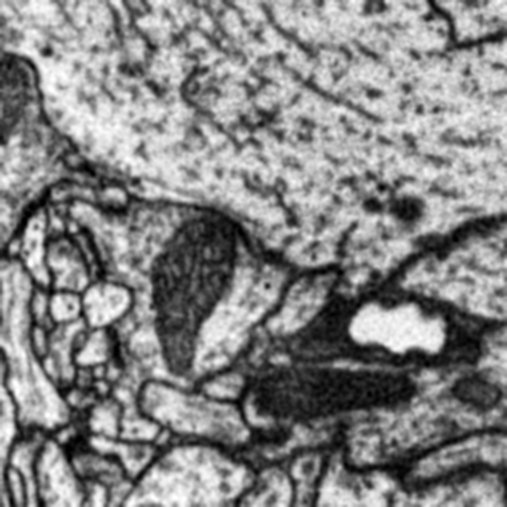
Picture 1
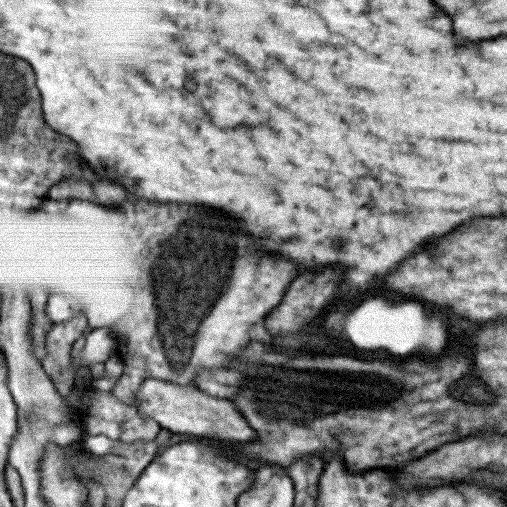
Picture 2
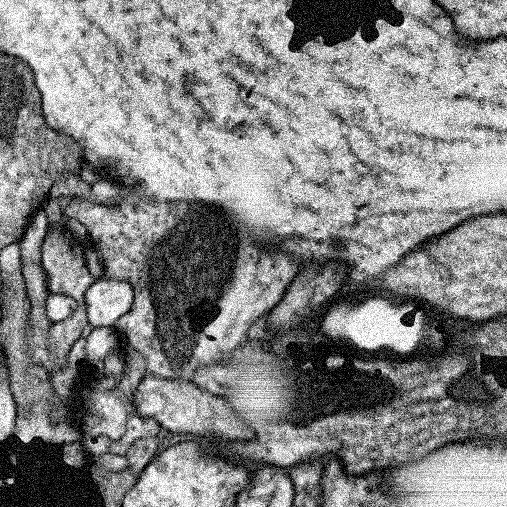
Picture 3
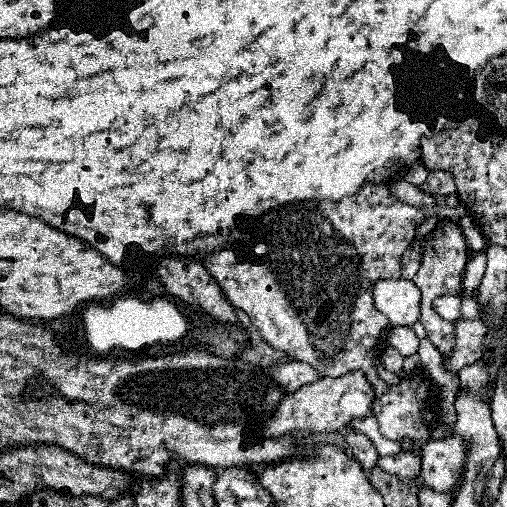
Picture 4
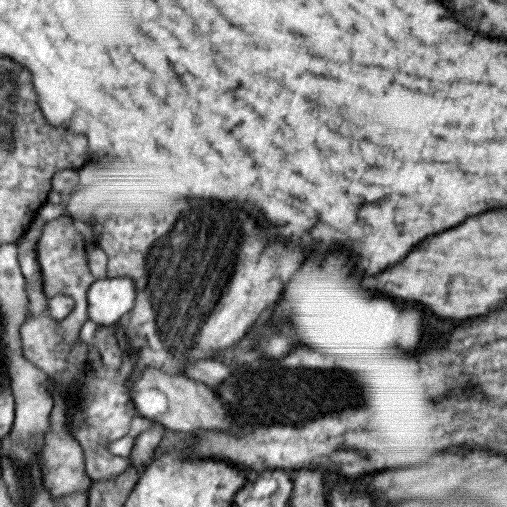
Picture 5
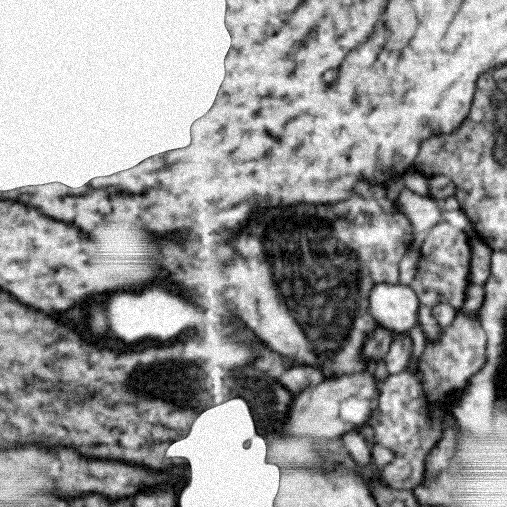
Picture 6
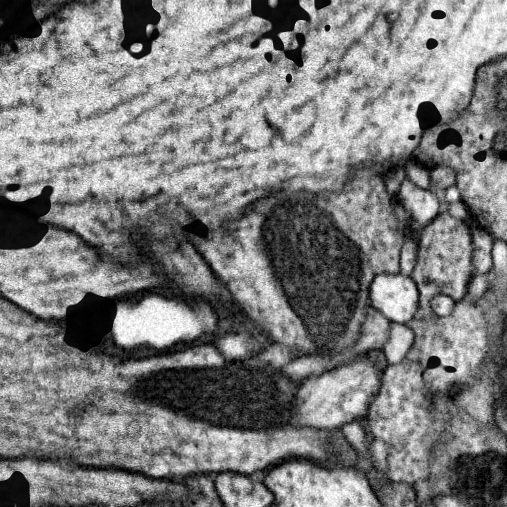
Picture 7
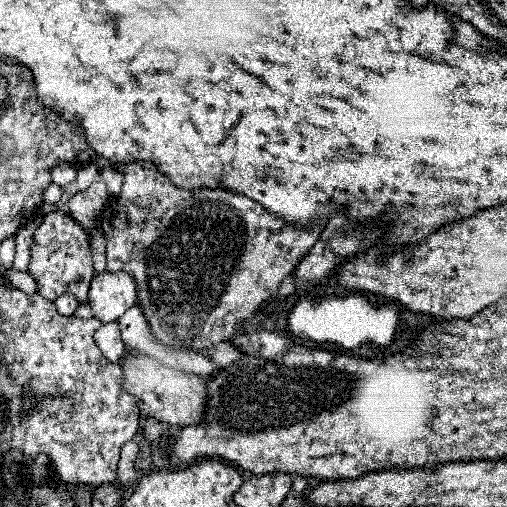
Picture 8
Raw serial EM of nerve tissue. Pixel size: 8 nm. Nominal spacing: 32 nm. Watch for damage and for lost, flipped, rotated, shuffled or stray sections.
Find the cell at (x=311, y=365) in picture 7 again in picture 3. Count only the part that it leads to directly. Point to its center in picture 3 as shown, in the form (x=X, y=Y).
(x=219, y=379)

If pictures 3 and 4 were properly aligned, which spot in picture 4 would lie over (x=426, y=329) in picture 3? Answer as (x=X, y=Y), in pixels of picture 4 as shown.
(x=80, y=329)

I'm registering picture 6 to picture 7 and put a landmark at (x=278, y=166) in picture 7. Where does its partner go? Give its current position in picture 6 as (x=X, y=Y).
(x=278, y=174)

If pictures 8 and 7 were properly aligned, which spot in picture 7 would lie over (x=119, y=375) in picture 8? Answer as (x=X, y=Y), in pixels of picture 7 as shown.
(x=387, y=375)

